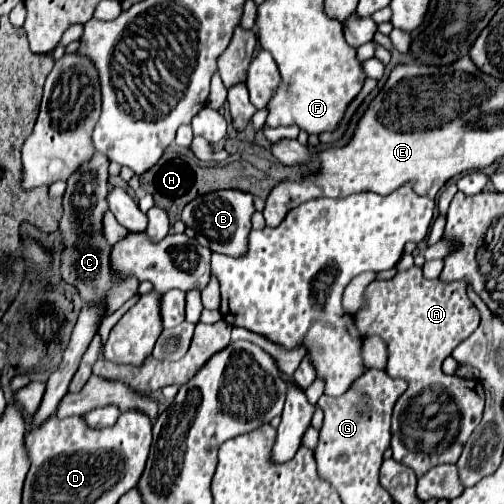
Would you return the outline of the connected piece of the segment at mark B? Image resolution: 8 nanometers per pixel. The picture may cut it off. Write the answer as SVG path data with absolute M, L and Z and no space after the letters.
M215 191L209 195L201 195L185 205L183 223L195 231L195 239L209 247L215 253L223 253L229 257L241 257L247 253L247 237L251 231L251 215L255 213L253 197L243 191Z

